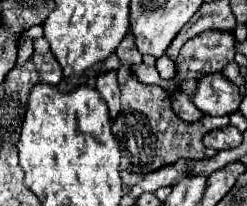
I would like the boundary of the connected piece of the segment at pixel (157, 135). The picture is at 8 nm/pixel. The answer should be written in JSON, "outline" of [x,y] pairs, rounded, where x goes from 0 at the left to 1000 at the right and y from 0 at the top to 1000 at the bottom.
{"outline":[[[522,155],[498,204],[474,233],[474,282],[490,301],[490,320],[474,330],[474,388],[482,388],[482,437],[490,437],[490,544],[474,563],[474,583],[457,592],[457,650],[482,689],[490,718],[490,825],[522,825],[522,835],[619,835],[644,825],[668,796],[692,796],[725,767],[757,767],[757,777],[814,777],[838,757],[870,757],[870,728],[846,728],[814,699],[822,660],[846,631],[895,621],[927,602],[919,563],[846,563],[830,553],[814,583],[798,592],[749,592],[733,583],[700,524],[692,524],[692,456],[676,437],[660,437],[636,408],[579,408],[555,388],[555,369],[530,350],[538,311],[571,311],[579,282],[547,233],[538,204],[538,165]]]}

